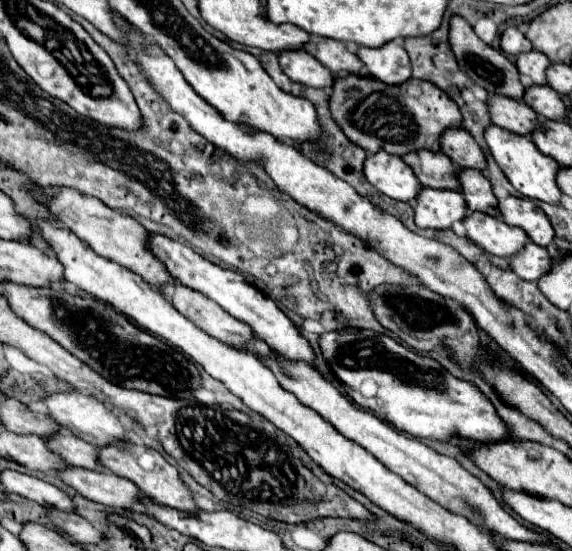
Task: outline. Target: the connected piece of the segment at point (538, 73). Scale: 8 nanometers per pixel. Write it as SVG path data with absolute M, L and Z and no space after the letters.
M531 50L531 52L521 52L515 60L517 68L521 74L531 76L535 84L547 84L545 80L545 68L549 66L549 58L543 52Z

